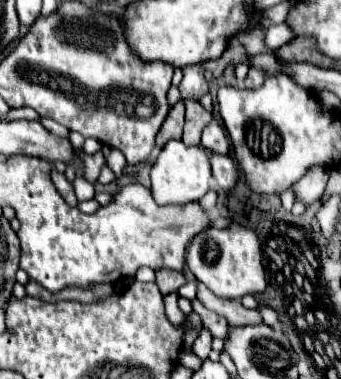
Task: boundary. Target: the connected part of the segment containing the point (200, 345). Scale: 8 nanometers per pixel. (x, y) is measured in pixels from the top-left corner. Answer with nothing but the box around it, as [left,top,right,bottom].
[191,330,211,360]

